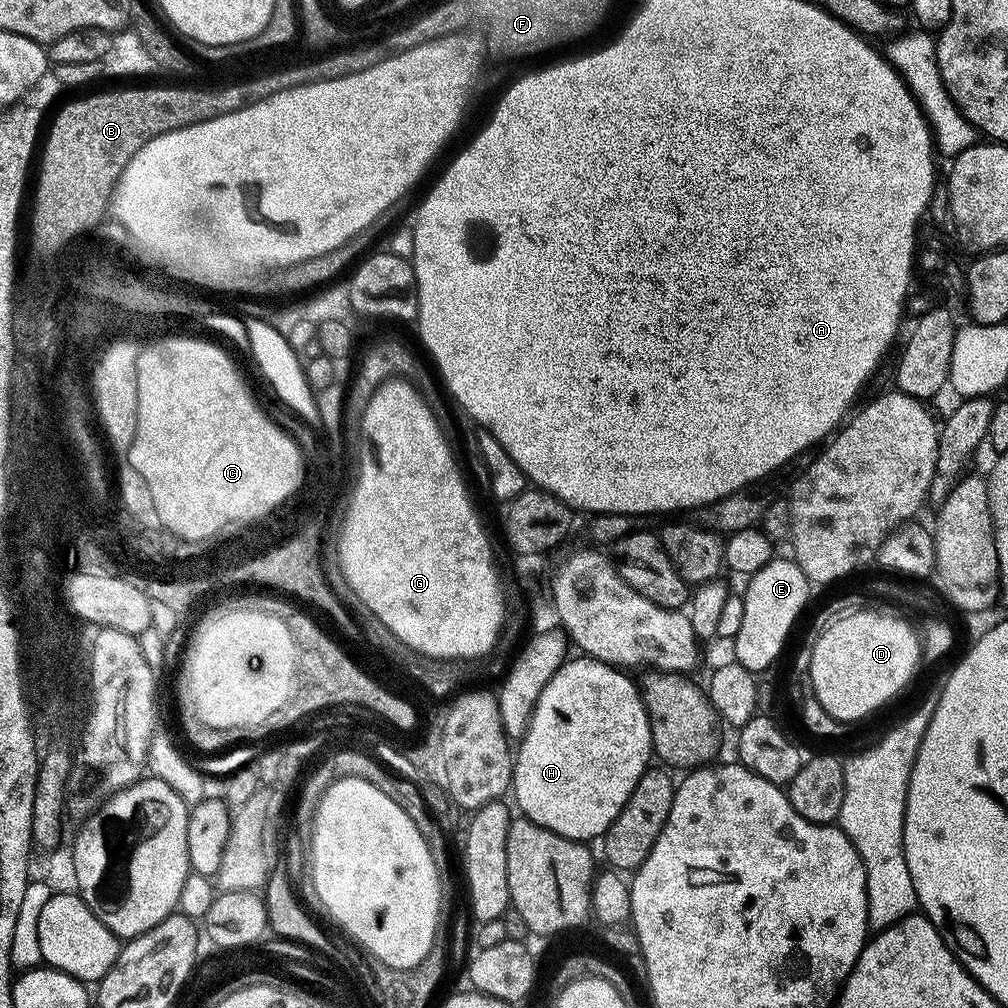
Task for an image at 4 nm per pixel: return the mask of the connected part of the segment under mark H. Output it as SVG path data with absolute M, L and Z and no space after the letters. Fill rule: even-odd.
M591 658L569 659L564 667L554 674L552 680L543 685L540 693L540 701L534 710L532 720L528 724L528 732L518 748L518 755L514 760L514 797L520 803L520 808L525 817L540 828L554 833L565 840L577 842L599 841L608 827L622 814L626 802L630 802L630 794L638 786L638 782L650 771L650 765L654 760L654 749L652 746L652 724L648 720L648 712L644 709L644 697L641 689L632 685L631 675L625 674L621 669L614 668L610 664L603 664L600 660Z

